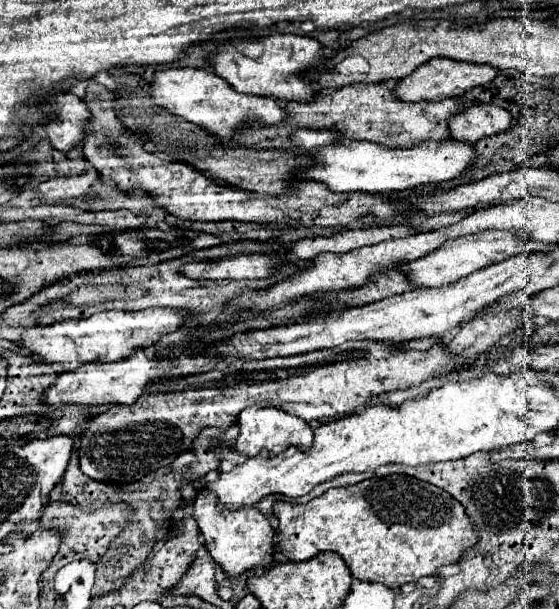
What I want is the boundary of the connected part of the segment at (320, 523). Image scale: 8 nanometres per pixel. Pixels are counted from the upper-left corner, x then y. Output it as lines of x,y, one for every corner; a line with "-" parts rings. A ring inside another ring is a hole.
403,474
369,478
355,486
333,488
307,504
275,500
273,512
279,518
277,544
287,560
301,562
313,558
319,552
337,552
349,566
353,578
365,582
381,582
389,588
417,582
421,576
433,576
439,566
455,564
461,558
463,550
477,542
477,532
473,530
463,506
451,494
429,482

